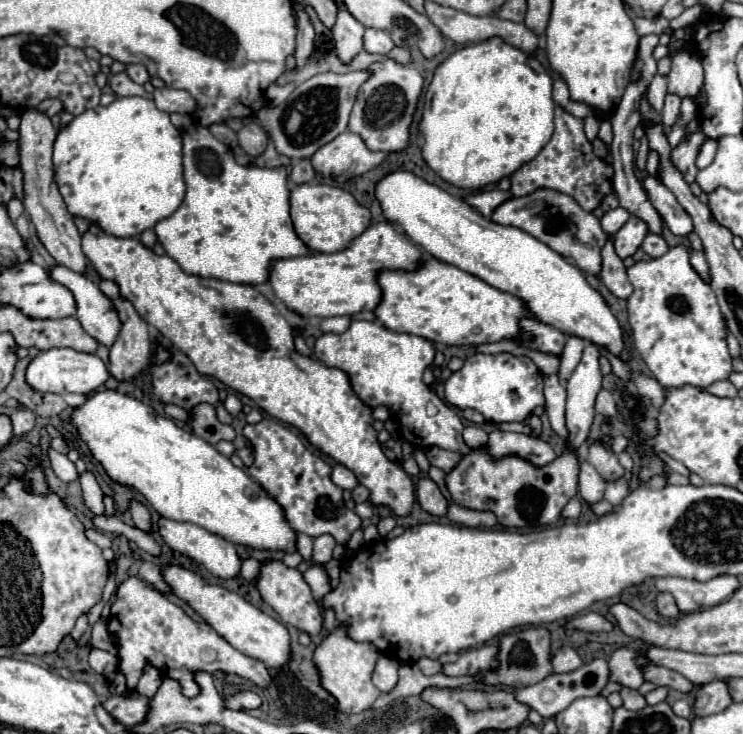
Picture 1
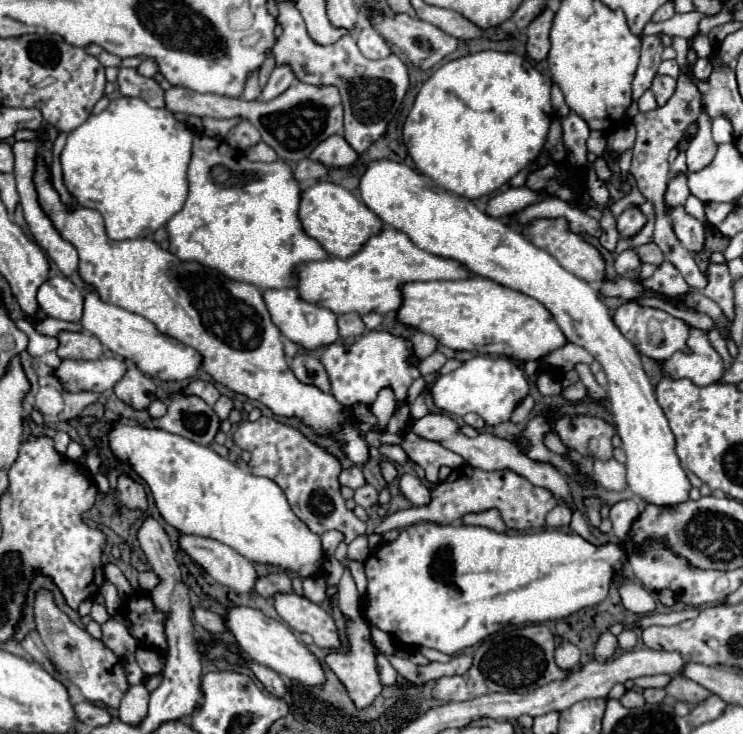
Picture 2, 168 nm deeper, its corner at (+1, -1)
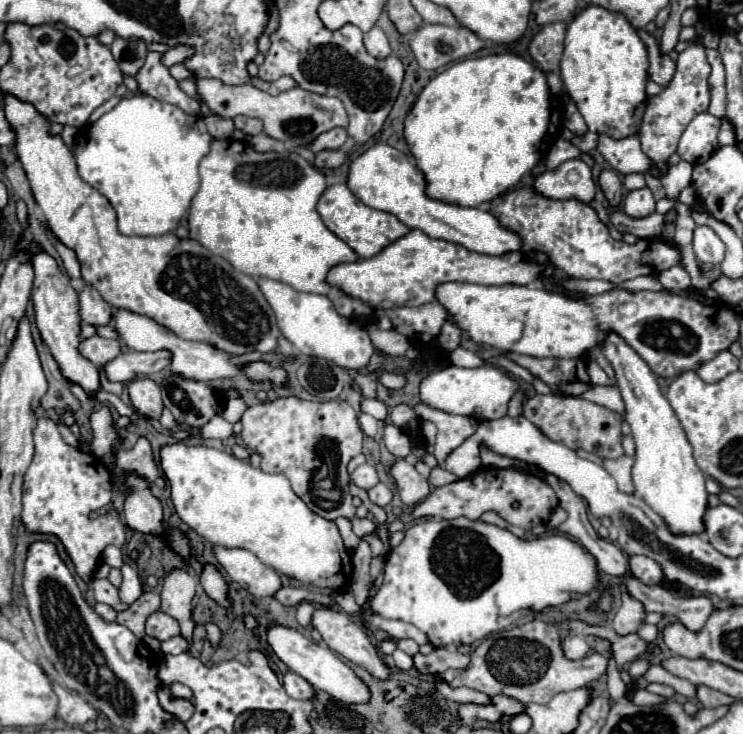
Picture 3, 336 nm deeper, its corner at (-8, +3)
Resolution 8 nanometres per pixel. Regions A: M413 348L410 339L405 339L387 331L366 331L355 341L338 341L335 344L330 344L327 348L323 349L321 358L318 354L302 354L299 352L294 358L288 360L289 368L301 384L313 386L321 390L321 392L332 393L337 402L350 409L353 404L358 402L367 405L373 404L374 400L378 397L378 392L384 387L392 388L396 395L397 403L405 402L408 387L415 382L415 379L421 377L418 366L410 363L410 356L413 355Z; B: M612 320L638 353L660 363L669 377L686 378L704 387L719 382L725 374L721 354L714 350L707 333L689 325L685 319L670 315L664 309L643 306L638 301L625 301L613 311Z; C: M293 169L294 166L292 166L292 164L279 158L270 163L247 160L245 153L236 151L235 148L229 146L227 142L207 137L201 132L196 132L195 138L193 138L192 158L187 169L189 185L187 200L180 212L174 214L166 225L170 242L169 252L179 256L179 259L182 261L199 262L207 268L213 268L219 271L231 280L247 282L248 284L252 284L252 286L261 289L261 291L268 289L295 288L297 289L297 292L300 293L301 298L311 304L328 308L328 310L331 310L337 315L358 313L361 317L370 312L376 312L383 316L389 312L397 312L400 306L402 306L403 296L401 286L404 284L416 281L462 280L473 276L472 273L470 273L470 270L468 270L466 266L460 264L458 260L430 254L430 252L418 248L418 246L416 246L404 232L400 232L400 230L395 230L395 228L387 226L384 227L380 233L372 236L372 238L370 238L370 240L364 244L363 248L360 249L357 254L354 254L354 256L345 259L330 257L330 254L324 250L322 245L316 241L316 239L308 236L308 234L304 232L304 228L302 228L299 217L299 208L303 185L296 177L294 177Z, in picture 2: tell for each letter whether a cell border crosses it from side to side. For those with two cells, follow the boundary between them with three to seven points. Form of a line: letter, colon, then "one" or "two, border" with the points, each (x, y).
A: two, border (321, 358), (320, 361), (330, 382), (330, 392)
B: two, border (692, 326), (686, 341), (690, 351), (676, 351), (660, 363)
C: two, border (331, 257), (308, 261), (301, 265), (296, 271), (298, 277), (297, 288)

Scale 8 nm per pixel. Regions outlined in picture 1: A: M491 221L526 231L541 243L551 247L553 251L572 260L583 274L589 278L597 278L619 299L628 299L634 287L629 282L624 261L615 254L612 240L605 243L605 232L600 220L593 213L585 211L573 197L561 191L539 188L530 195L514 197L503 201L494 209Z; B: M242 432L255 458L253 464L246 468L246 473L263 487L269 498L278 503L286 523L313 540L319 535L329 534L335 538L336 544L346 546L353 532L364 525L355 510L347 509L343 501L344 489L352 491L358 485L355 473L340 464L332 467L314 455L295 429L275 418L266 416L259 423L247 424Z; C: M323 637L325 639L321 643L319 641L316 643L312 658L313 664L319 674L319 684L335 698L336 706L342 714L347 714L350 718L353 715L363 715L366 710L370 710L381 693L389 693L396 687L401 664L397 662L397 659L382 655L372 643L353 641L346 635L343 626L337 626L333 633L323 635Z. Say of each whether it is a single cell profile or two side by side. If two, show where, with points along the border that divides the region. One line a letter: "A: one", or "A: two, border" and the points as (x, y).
A: two, border (605, 243), (600, 249), (600, 279)
B: two, border (332, 467), (329, 477), (343, 490)
C: two, border (381, 654), (376, 660), (371, 676), (371, 682), (381, 692)

